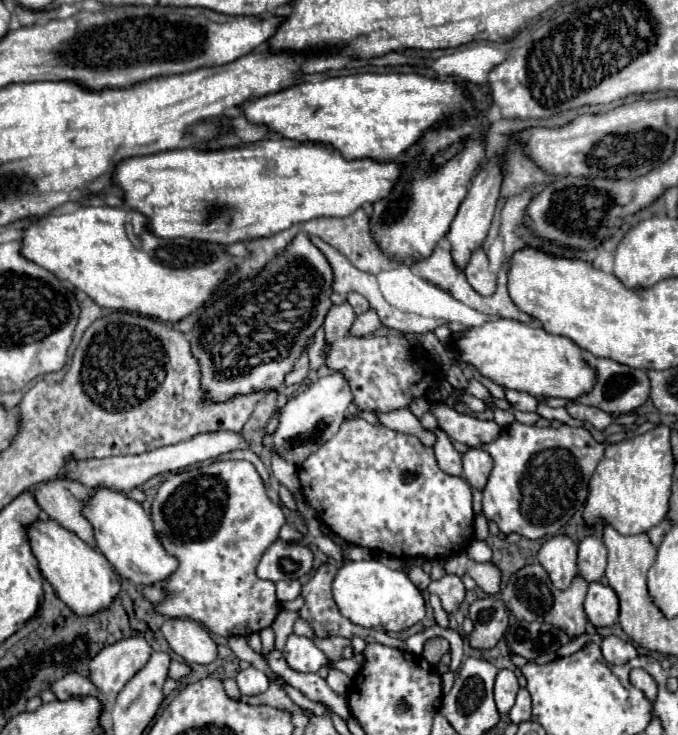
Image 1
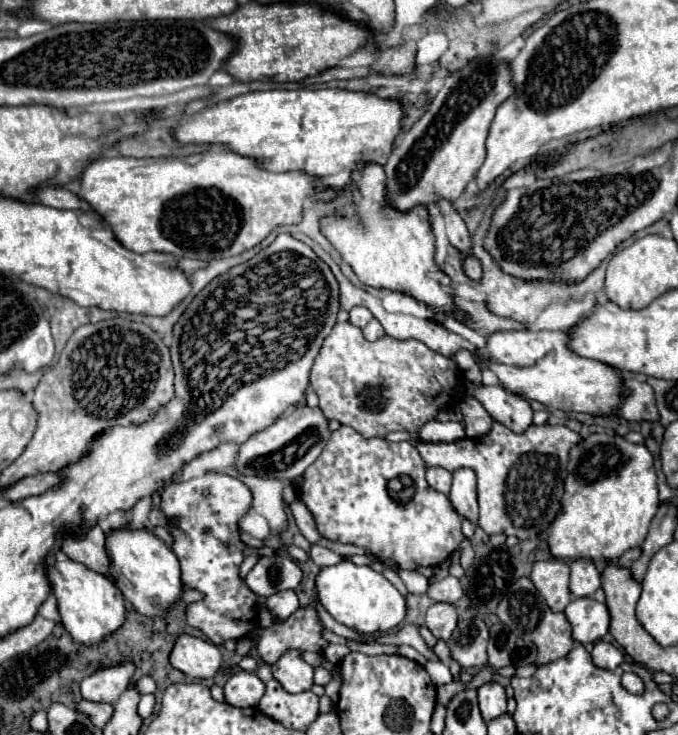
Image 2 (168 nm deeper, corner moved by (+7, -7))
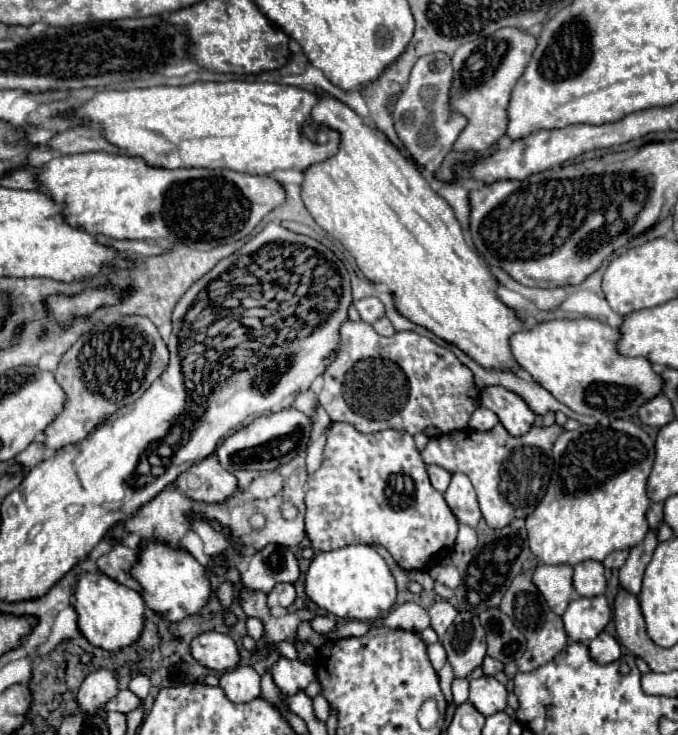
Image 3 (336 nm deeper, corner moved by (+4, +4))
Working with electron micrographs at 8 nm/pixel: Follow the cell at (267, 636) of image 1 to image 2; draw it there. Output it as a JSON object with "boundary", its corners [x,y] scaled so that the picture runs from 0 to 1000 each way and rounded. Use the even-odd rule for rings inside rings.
{"boundary":[[[350,913],[329,935],[332,954],[344,962],[379,962],[391,943],[388,927],[373,913]]]}

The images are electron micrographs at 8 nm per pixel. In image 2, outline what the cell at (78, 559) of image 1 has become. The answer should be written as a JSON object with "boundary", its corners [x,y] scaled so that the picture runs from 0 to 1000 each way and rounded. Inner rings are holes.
{"boundary":[[[93,761],[69,771],[69,782],[78,796],[78,810],[87,818],[90,848],[114,875],[149,875],[149,869],[158,869],[178,853],[178,848],[184,848],[184,812],[161,785],[105,761]]]}

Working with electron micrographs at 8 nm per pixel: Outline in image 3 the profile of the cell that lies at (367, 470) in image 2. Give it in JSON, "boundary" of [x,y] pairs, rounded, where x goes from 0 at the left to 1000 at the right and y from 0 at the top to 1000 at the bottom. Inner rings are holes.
{"boundary":[[[490,574],[478,607],[475,634],[454,648],[451,669],[451,727],[466,748],[499,748],[513,740],[552,737],[566,743],[596,776],[625,776],[643,770],[670,746],[676,707],[655,675],[637,664],[628,631],[611,604],[611,596],[593,585],[560,585],[549,590],[528,588],[513,574]]]}

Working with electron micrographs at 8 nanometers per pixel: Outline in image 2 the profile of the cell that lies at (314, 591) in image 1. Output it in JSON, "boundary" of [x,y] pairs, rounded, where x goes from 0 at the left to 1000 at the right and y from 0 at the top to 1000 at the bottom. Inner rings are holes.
{"boundary":[[[438,829],[423,845],[385,856],[379,867],[382,894],[394,902],[406,902],[409,897],[400,897],[400,891],[417,891],[426,883],[473,888],[482,880],[473,856],[476,850],[462,829]]]}

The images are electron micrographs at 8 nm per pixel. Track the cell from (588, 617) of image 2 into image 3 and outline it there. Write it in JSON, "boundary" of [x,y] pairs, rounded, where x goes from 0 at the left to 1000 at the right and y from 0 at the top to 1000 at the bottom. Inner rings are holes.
{"boundary":[[[855,811],[838,822],[835,833],[829,835],[829,844],[835,863],[847,873],[867,876],[894,854],[900,838],[903,830],[897,824],[894,811],[873,811],[873,814]]]}

